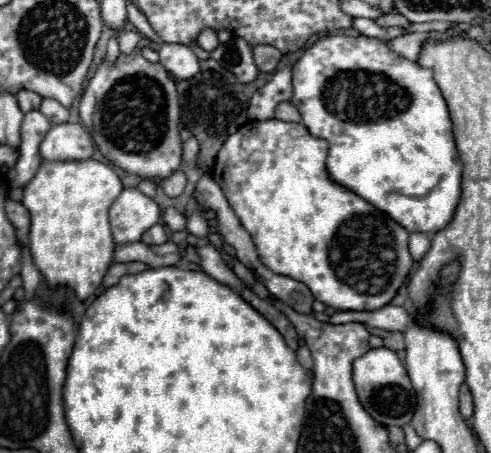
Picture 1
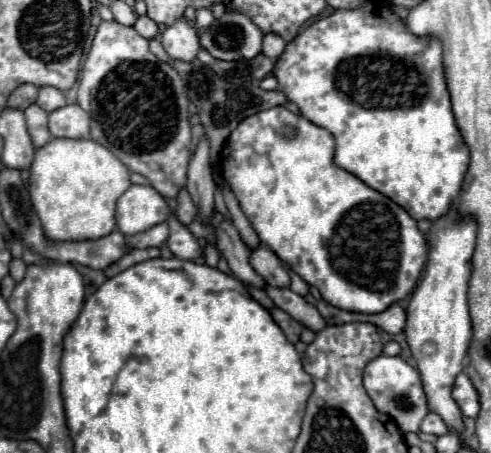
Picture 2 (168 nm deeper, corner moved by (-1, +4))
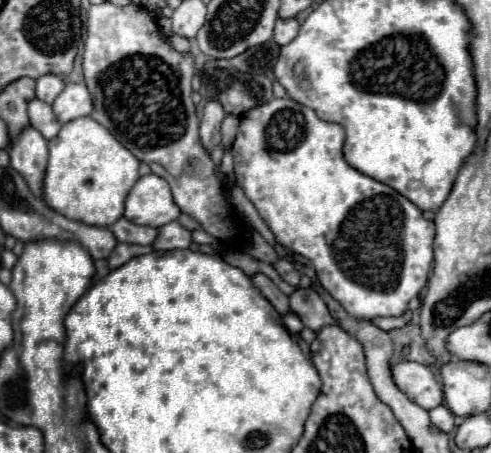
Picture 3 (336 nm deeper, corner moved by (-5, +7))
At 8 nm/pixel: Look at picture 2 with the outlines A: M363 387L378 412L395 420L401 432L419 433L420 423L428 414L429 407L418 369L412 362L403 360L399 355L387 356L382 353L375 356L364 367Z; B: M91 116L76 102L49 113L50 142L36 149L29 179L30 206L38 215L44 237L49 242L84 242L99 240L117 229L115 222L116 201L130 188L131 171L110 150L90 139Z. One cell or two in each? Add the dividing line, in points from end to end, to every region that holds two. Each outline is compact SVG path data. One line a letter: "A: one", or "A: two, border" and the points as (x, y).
A: one
B: two, border (51, 139), (70, 139), (89, 139)

